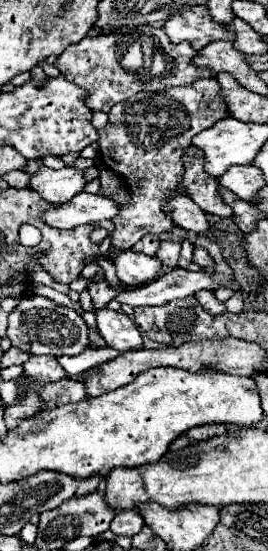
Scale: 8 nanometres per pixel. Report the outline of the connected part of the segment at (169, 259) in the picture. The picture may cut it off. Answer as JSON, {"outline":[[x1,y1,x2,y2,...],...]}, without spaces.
{"outline":[[163,242,163,246,159,246,159,252,155,252,155,256,165,266,175,268,177,266,177,258,179,258,179,250,181,250,181,244,177,244,177,242]]}

